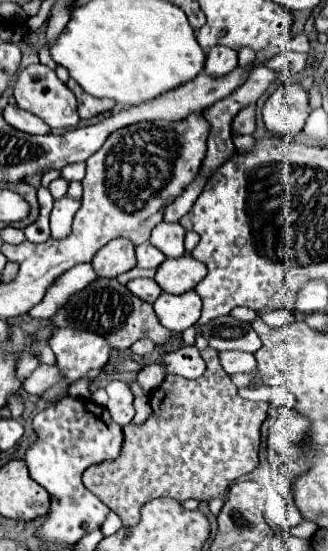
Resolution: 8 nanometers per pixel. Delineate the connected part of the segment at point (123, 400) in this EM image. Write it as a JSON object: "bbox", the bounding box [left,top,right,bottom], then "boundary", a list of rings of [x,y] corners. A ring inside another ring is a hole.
{"bbox":[105,380,135,426],"boundary":[[[111,380],[105,386],[105,390],[109,394],[107,410],[111,412],[113,420],[119,422],[121,426],[131,422],[133,416],[135,416],[135,408],[133,408],[133,394],[131,394],[129,386],[125,382],[121,382],[121,380]]]}

